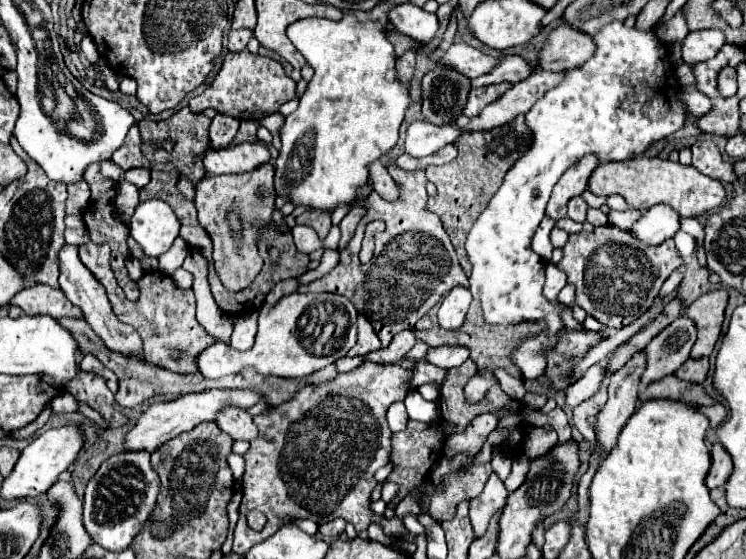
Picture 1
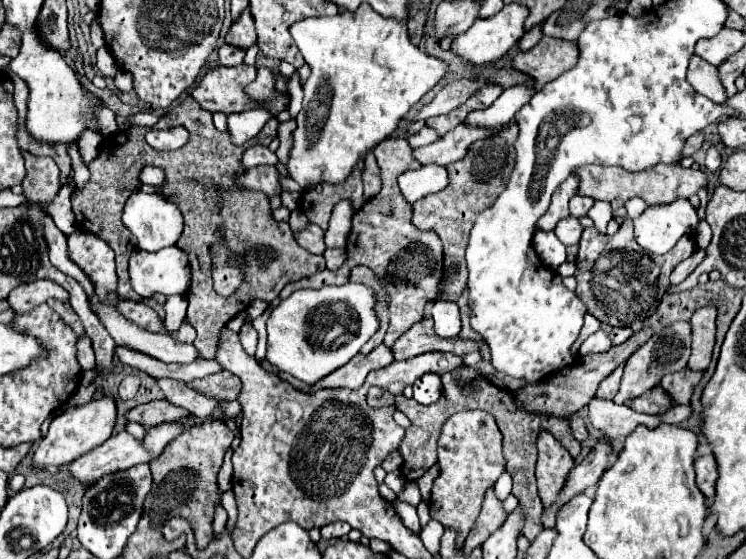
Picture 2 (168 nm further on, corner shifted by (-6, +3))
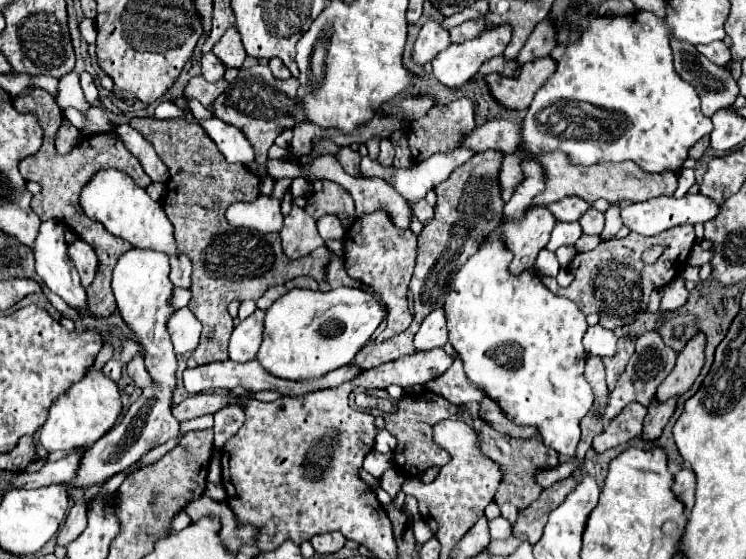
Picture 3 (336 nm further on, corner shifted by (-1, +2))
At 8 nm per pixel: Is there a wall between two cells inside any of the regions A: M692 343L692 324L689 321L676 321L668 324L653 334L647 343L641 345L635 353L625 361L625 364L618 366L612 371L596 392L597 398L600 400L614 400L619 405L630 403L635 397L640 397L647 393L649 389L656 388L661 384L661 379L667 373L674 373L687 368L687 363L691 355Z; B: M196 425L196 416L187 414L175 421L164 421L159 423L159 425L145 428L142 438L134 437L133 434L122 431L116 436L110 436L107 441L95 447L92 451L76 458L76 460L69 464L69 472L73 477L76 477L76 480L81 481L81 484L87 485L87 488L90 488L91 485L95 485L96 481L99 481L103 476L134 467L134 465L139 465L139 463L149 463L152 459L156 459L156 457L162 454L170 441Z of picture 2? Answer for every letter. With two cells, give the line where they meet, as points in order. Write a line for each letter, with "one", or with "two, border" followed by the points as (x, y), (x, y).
A: two, border (625, 364), (622, 369), (618, 390), (613, 399)
B: one

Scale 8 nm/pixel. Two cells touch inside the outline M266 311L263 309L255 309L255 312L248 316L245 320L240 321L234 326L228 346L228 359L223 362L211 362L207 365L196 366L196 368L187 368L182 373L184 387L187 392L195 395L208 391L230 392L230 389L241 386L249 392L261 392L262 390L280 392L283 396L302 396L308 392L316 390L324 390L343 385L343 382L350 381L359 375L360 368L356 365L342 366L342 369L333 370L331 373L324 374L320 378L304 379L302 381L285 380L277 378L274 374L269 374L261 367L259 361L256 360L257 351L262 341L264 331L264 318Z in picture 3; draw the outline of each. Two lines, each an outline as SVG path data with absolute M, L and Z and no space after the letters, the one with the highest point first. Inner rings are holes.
M266 311L255 312L234 326L228 346L228 359L235 363L247 363L256 359L262 341Z
M227 359L223 362L211 362L207 365L196 366L196 368L187 368L182 373L184 387L187 392L195 395L201 392L208 391L223 391L230 392L230 389L236 386L241 386L249 392L261 392L262 390L280 392L283 396L302 396L308 392L315 392L316 390L324 390L327 388L334 388L343 385L343 382L350 381L359 375L360 368L356 365L342 366L342 369L333 370L331 373L324 374L320 378L304 379L302 381L285 380L277 378L274 374L269 374L261 367L259 361L256 359L247 363L235 363Z

